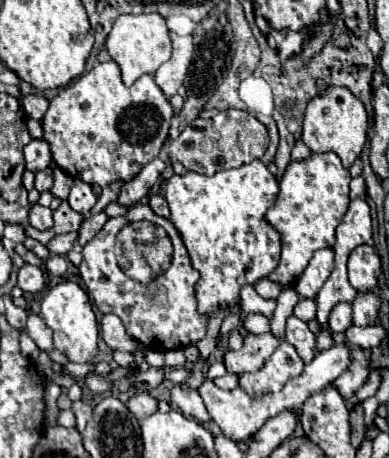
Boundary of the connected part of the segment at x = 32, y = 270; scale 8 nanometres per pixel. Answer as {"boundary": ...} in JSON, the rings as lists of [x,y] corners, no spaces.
{"boundary":[[[24,264],[18,270],[18,286],[24,292],[38,292],[44,288],[44,274],[40,268],[32,266],[32,264]]]}

